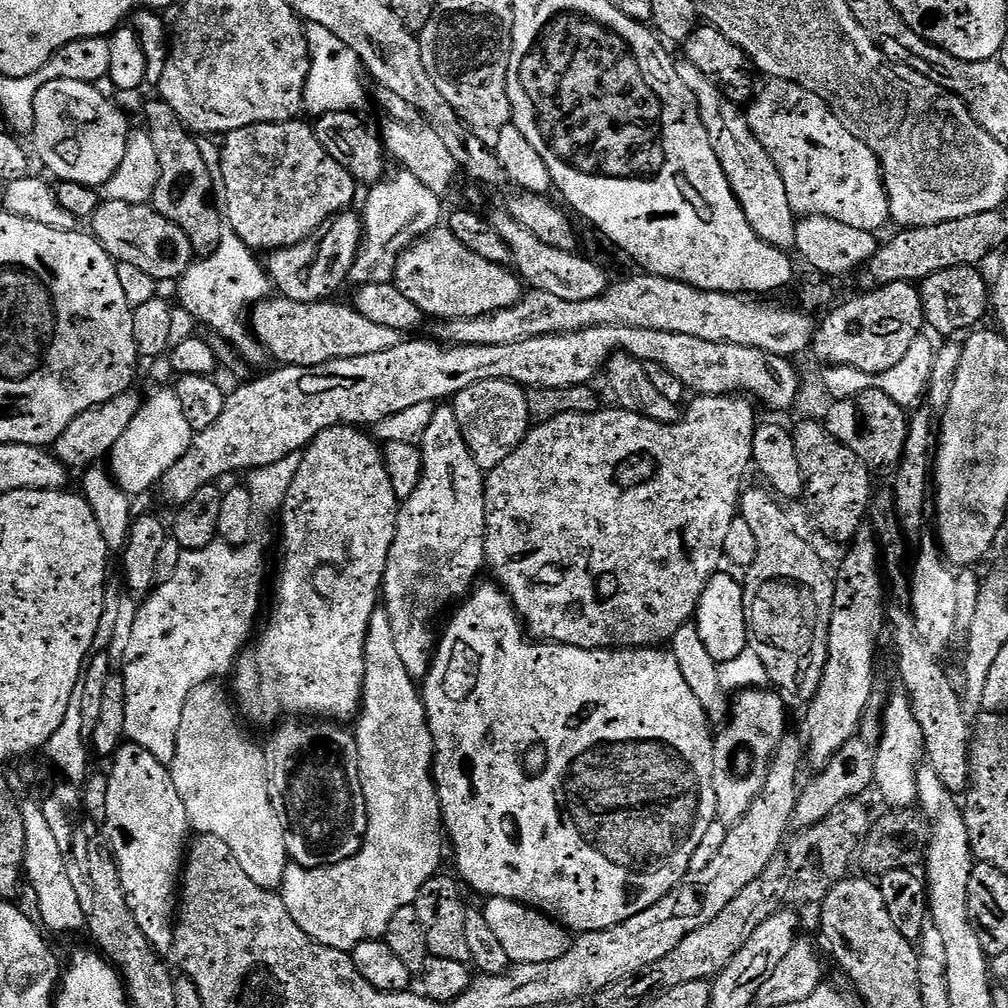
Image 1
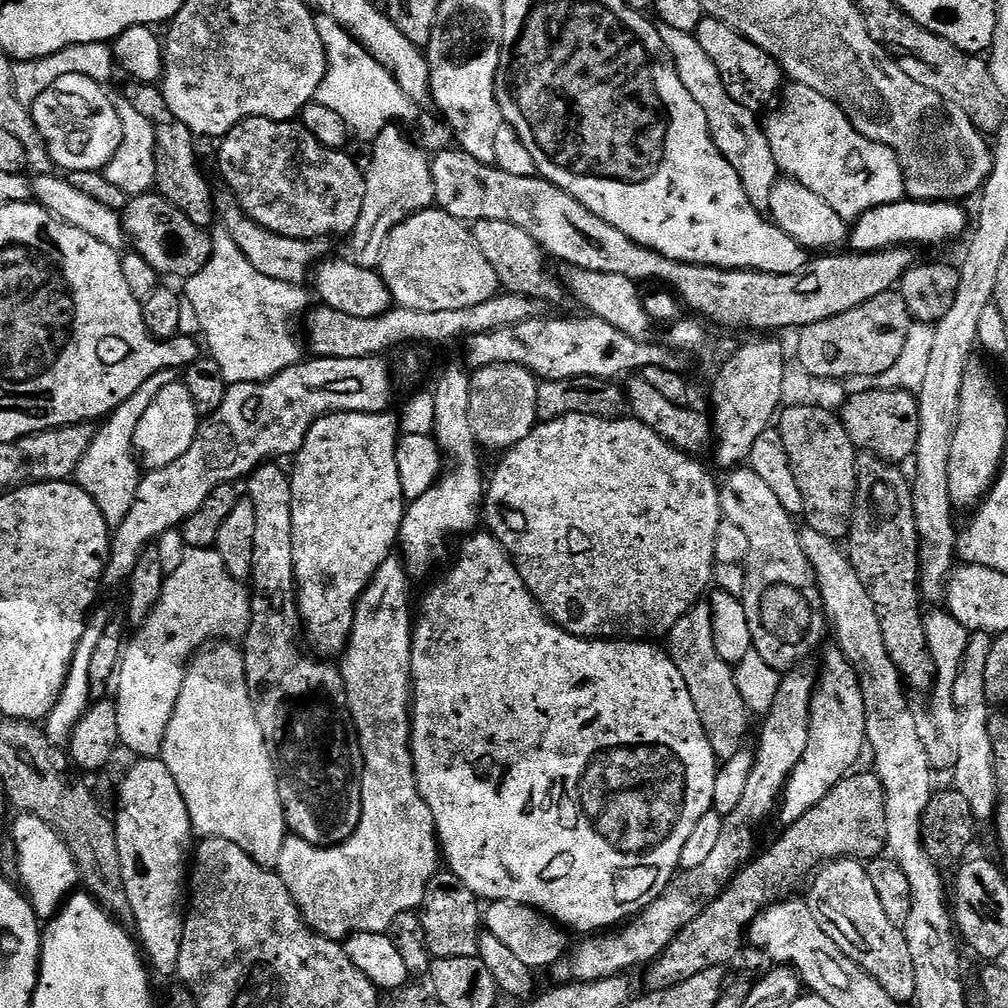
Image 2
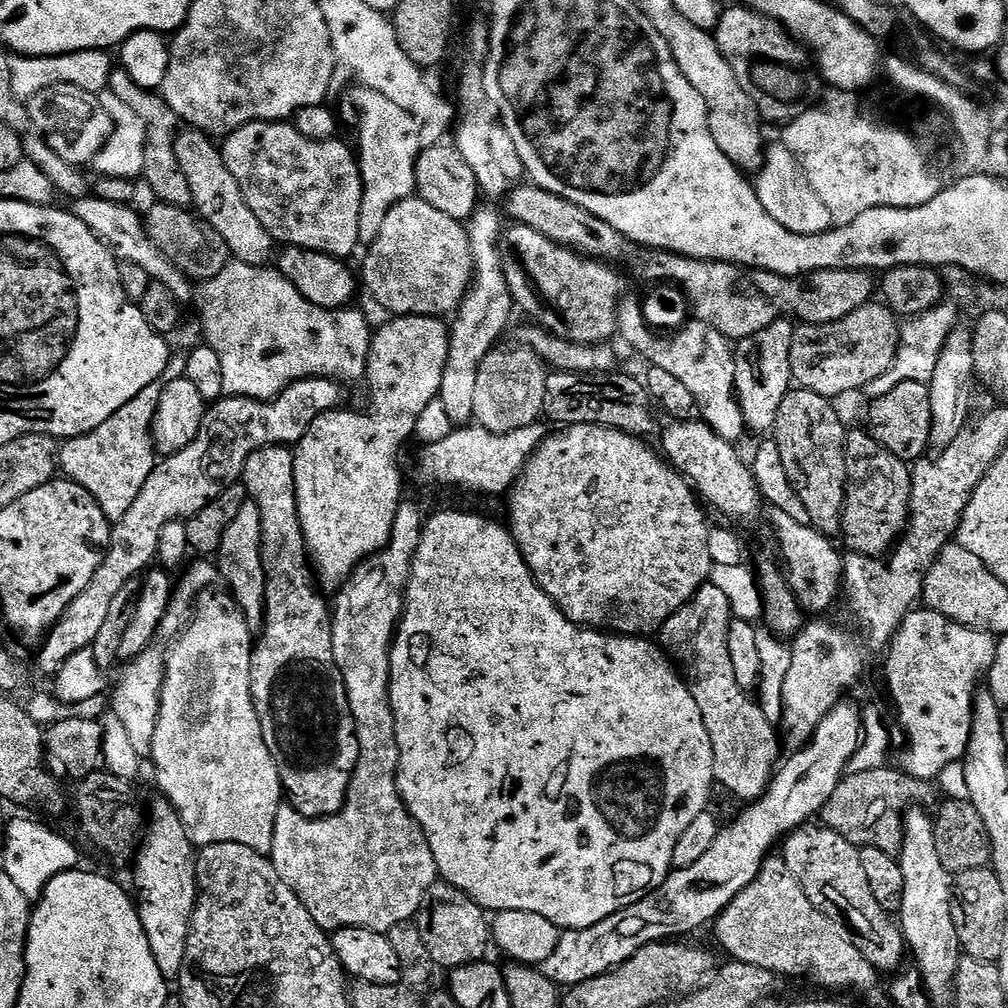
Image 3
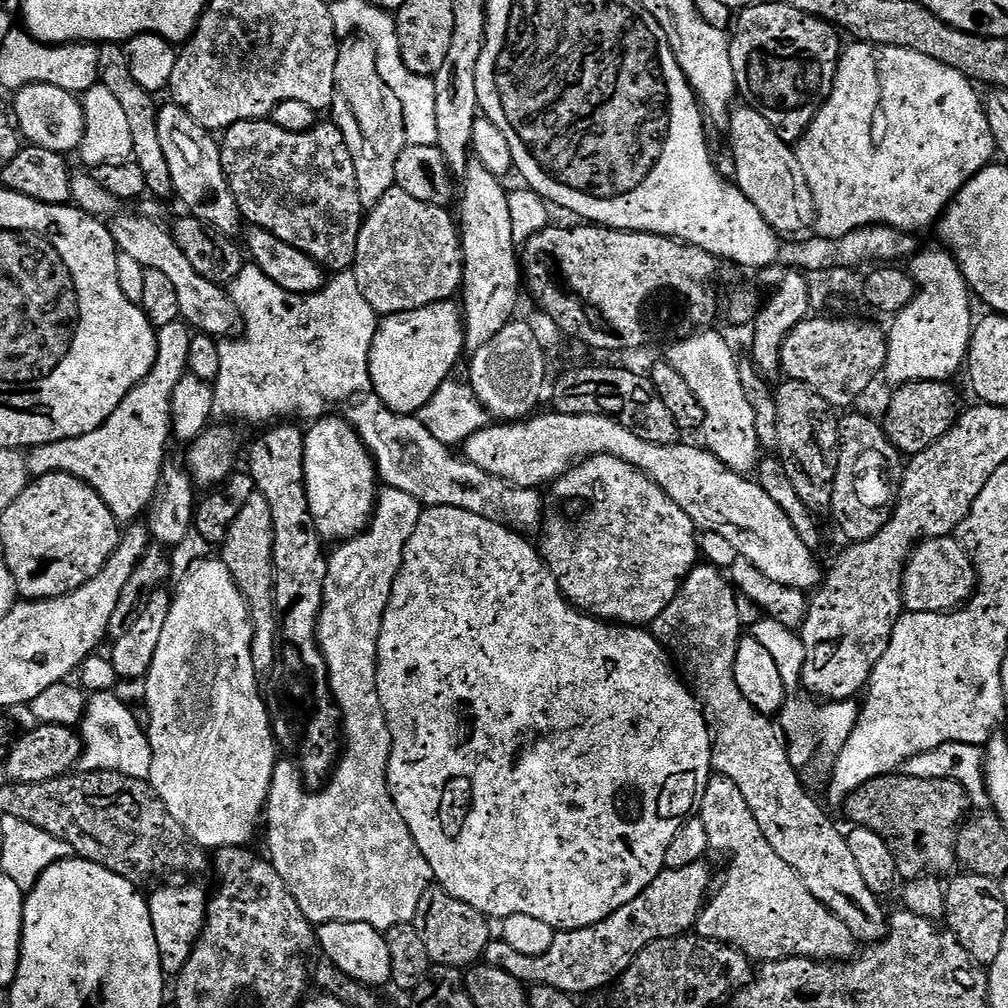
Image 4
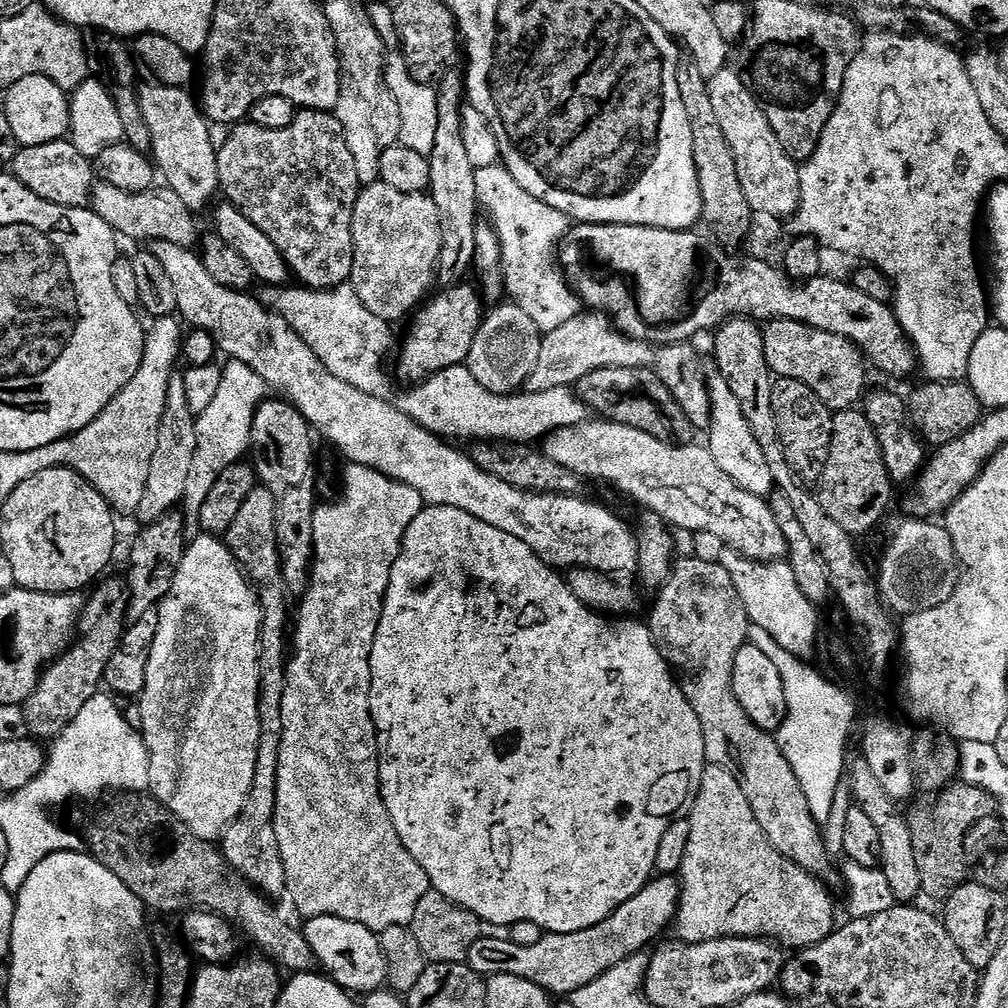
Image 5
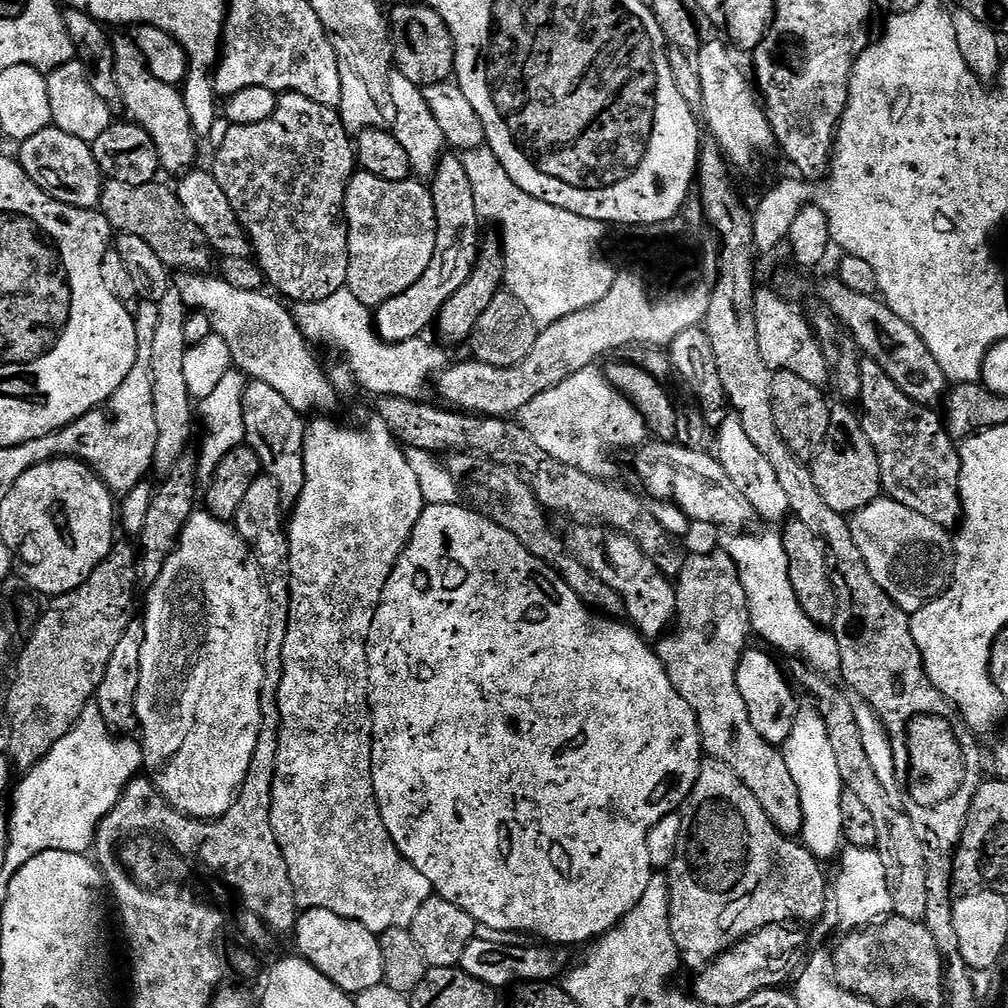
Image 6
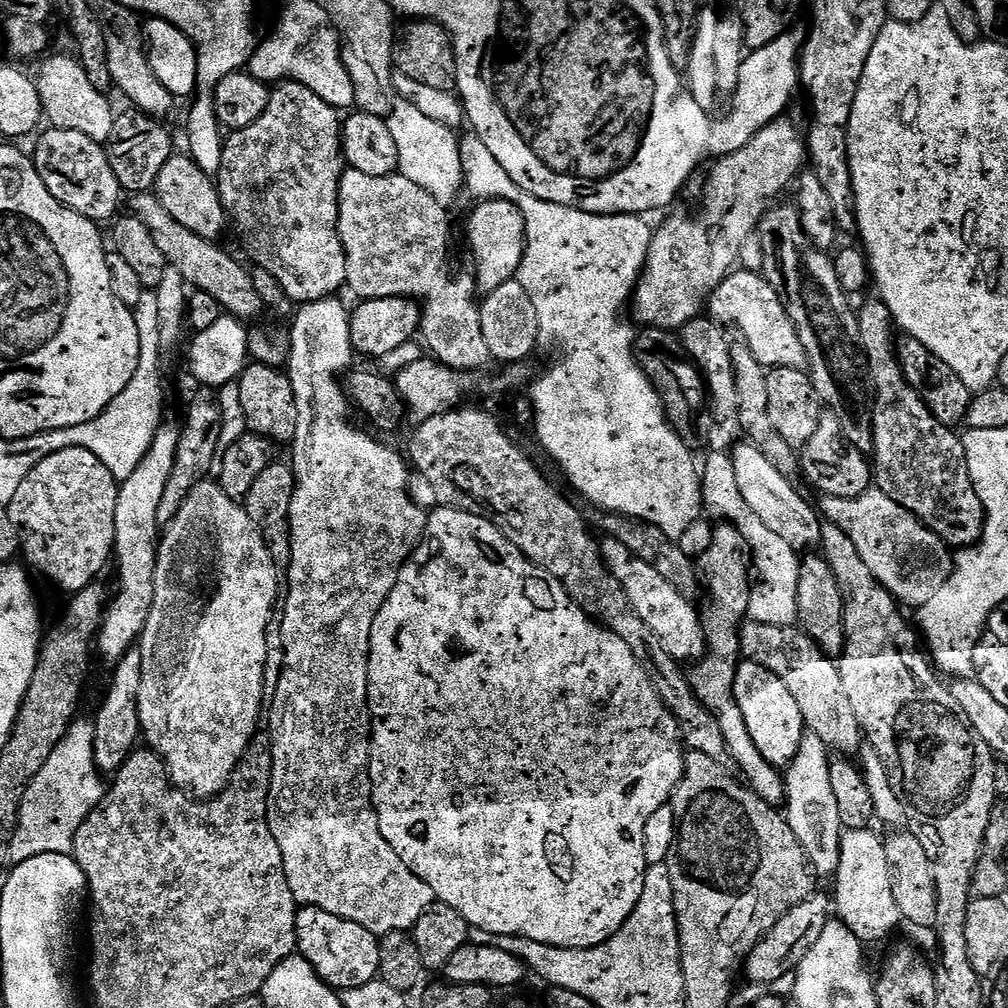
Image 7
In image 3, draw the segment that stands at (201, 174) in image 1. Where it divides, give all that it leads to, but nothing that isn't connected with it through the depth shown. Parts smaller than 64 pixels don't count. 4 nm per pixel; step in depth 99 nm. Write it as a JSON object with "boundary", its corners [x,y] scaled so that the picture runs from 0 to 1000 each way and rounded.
{"boundary":[[[118,65],[112,66],[109,73],[109,81],[106,90],[113,93],[120,101],[125,101],[137,117],[145,125],[145,165],[141,176],[142,182],[147,182],[149,189],[155,193],[154,197],[160,202],[189,207],[191,205],[190,193],[188,192],[188,181],[185,181],[185,173],[181,173],[181,165],[177,165],[177,153],[175,152],[175,136],[177,134],[177,120],[173,109],[163,100],[162,94],[158,90],[150,87],[137,85],[129,73]]]}

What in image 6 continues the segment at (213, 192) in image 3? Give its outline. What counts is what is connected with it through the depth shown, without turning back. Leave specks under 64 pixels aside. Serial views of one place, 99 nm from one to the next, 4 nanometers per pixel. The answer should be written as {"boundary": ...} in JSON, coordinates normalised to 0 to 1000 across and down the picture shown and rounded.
{"boundary":[[[130,35],[111,36],[115,58],[117,85],[121,89],[123,108],[134,122],[140,123],[153,137],[159,153],[159,165],[164,172],[179,171],[183,173],[191,166],[194,159],[194,142],[196,136],[186,112],[182,90],[176,84],[157,81],[153,73],[149,73],[149,65],[145,65],[145,58],[141,58],[141,50],[137,50],[134,39]]]}

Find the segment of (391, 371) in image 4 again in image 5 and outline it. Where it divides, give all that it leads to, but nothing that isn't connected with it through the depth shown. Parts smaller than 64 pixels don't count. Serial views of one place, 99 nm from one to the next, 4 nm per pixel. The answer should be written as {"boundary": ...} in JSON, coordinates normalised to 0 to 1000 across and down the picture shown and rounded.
{"boundary":[[[464,280],[441,285],[437,288],[440,290],[435,291],[434,289],[408,314],[410,317],[409,322],[405,325],[405,334],[402,335],[401,342],[397,345],[397,373],[399,376],[420,379],[446,363],[454,363],[463,358],[466,343],[470,343],[470,331],[474,331],[476,318],[482,310],[482,302],[477,291],[469,283],[468,286]]]}

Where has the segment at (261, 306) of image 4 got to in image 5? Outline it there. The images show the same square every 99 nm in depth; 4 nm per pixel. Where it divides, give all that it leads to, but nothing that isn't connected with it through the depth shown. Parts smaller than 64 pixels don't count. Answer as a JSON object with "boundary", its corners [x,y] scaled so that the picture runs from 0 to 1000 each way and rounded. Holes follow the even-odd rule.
{"boundary":[[[348,281],[336,282],[321,290],[311,290],[301,284],[290,285],[263,285],[261,301],[284,315],[296,335],[300,335],[300,339],[304,339],[304,343],[315,351],[331,375],[339,375],[339,379],[347,379],[347,383],[355,383],[355,387],[363,387],[363,391],[371,391],[371,395],[389,397],[389,377],[381,360],[389,345],[390,322],[375,315],[375,312],[367,312],[367,308],[359,304],[359,296],[355,296]],[[226,357],[220,365],[220,379],[216,379],[216,391],[204,407],[194,414],[196,427],[196,446],[188,458],[188,475],[185,478],[185,490],[181,497],[181,511],[184,525],[198,524],[200,501],[212,483],[212,478],[220,474],[220,466],[239,459],[247,451],[250,442],[250,420],[256,403],[262,400],[268,385],[263,378],[240,359]]]}

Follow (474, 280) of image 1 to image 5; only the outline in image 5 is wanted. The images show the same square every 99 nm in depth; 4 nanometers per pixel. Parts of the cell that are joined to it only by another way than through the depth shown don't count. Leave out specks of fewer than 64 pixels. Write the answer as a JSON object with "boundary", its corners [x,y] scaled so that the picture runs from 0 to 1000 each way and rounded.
{"boundary":[[[376,181],[358,186],[351,204],[349,231],[351,268],[347,281],[359,296],[359,304],[386,319],[404,314],[430,289],[429,281],[435,278],[438,228],[435,204],[431,204],[428,193],[399,192],[399,188]]]}

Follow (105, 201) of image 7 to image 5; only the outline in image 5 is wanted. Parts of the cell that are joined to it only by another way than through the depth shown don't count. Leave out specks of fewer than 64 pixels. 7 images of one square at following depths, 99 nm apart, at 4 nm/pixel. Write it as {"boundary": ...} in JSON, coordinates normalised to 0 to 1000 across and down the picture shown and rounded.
{"boundary":[[[64,137],[46,141],[42,145],[21,146],[12,158],[11,174],[15,175],[26,188],[38,192],[46,200],[54,200],[66,206],[88,205],[93,182],[93,163],[88,156],[71,144],[70,138]]]}

